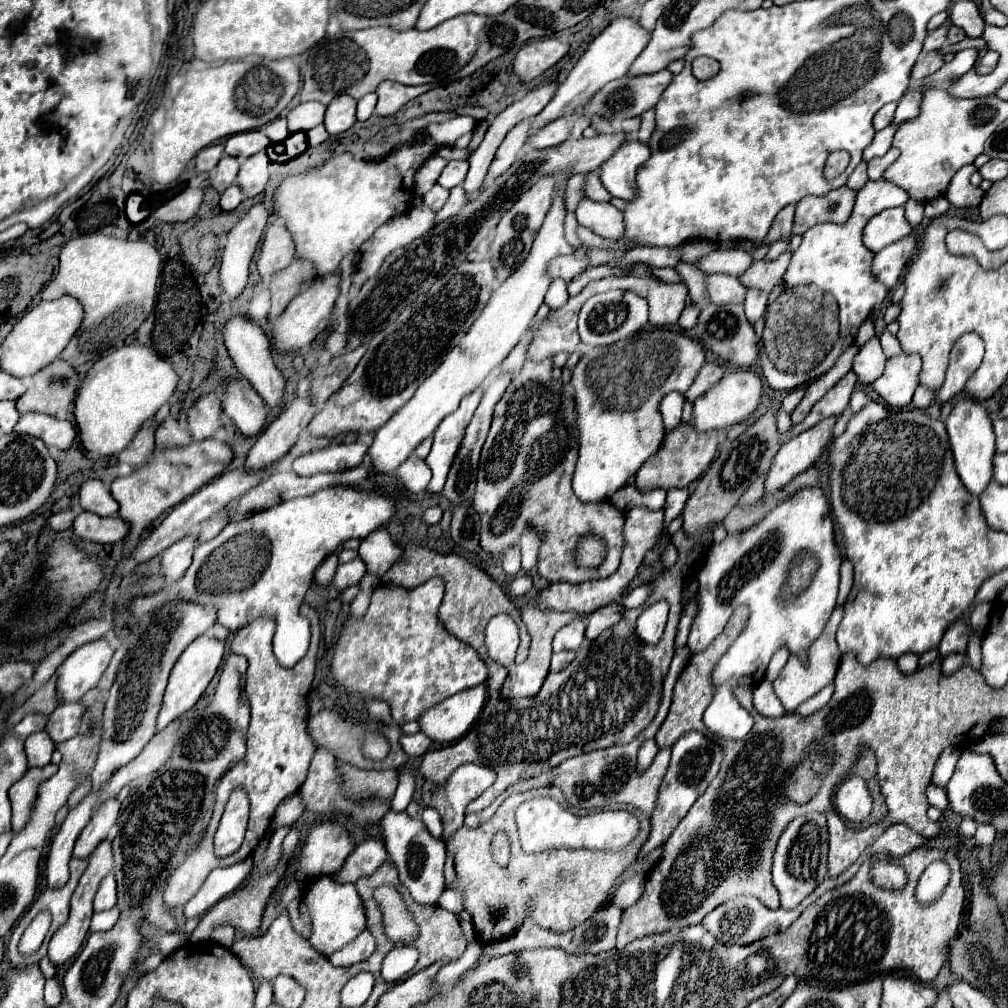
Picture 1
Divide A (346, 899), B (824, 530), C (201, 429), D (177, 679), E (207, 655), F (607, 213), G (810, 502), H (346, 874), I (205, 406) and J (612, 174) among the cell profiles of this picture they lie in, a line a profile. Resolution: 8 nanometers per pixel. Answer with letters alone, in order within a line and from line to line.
A
B G
C I
D E
F
H
J

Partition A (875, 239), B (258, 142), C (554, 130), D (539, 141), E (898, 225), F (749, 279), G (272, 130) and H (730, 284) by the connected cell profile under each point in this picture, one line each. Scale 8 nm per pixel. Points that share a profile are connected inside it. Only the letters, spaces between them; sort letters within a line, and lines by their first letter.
A E
B
C D
F
G
H

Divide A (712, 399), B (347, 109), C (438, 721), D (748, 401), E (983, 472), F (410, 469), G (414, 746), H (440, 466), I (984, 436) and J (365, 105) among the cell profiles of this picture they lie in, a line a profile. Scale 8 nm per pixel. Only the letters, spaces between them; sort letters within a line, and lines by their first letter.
A D
B
C
E I
F
G
H
J

